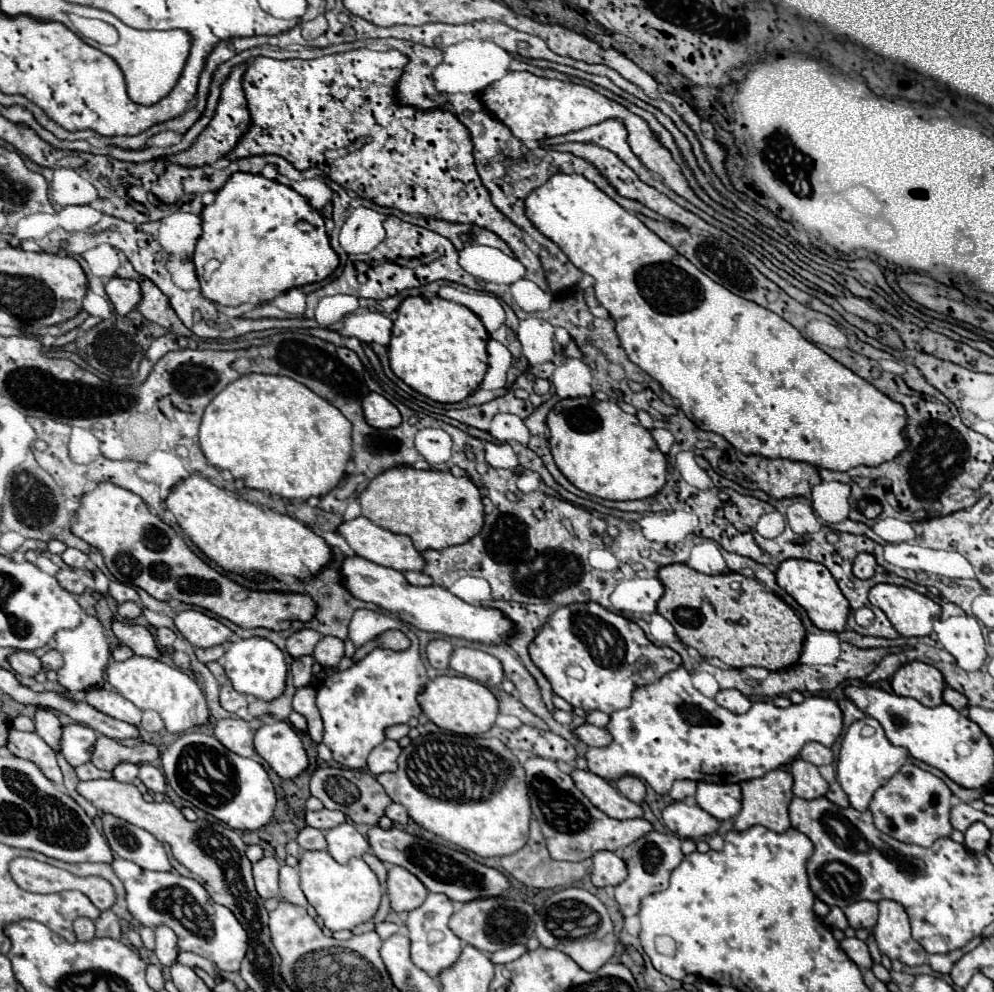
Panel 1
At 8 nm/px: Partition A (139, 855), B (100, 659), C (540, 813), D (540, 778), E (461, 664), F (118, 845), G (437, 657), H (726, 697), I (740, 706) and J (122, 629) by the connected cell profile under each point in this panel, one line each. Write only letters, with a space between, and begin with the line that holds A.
A F
B
C D
E
G
H I
J

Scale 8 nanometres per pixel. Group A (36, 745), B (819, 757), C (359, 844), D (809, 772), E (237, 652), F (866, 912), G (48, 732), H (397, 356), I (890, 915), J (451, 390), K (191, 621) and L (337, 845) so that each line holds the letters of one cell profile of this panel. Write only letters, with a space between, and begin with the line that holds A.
A
B
C L
D
E
F
G
H J
I
K

